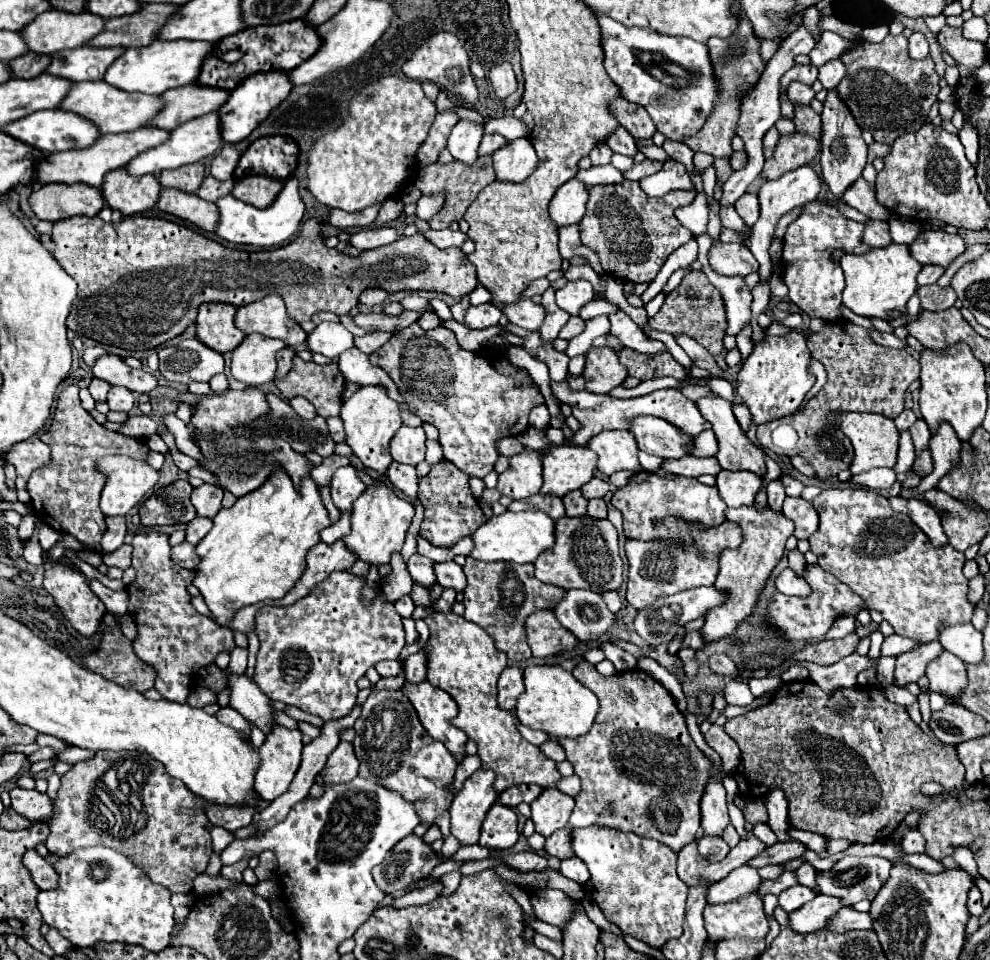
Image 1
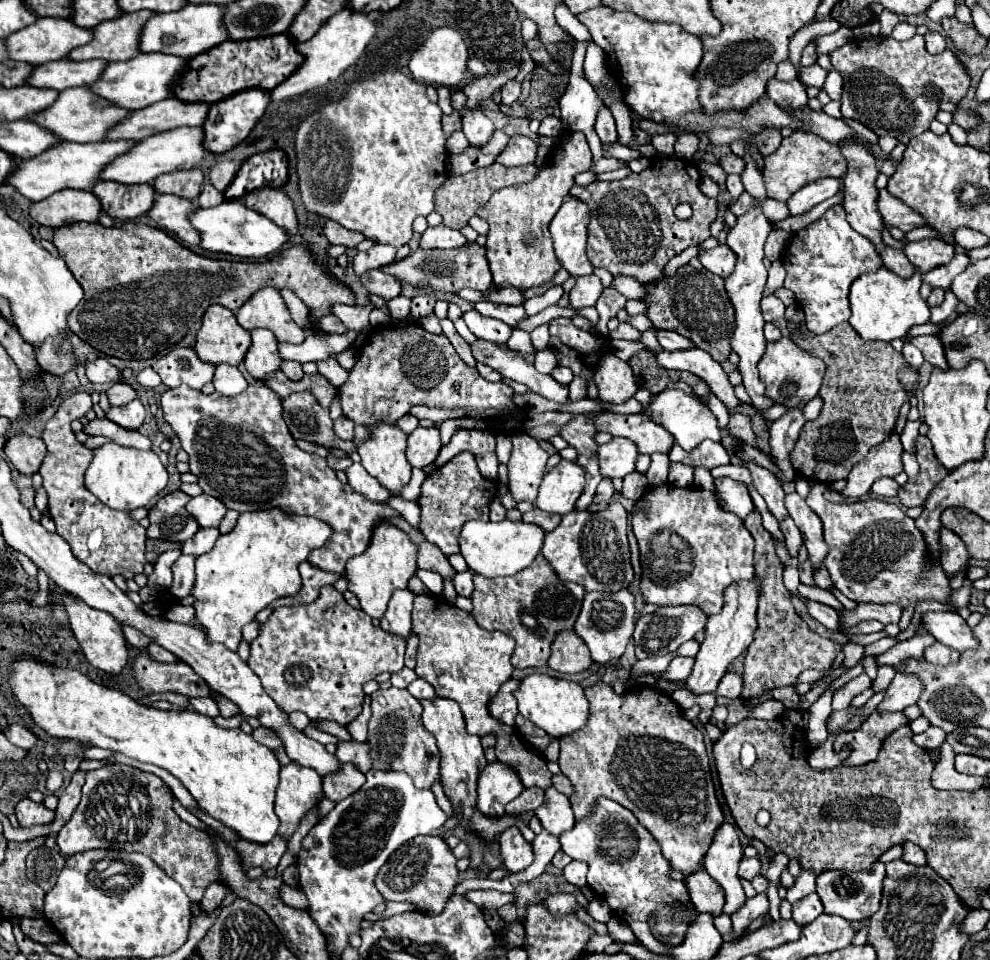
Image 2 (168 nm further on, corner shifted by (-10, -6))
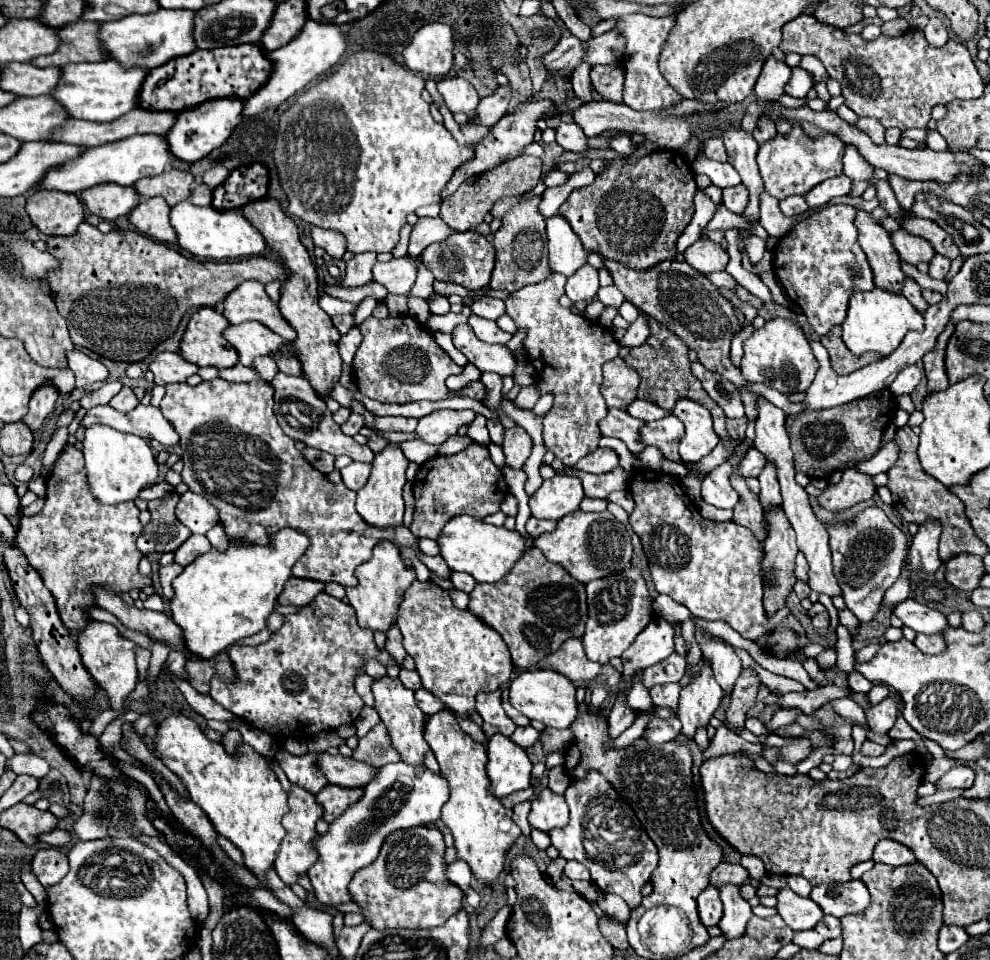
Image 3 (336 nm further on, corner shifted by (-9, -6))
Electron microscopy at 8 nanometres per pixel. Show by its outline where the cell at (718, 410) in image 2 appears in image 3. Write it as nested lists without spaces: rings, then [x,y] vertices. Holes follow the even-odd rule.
[[[724,462],[702,480],[702,500],[706,504],[712,504],[716,508],[734,508],[738,504],[738,496],[730,486],[730,478],[728,478],[730,470],[732,466]]]

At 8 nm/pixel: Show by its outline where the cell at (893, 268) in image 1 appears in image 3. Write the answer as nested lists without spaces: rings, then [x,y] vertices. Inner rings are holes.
[[[874,288],[870,292],[856,292],[850,298],[848,316],[842,324],[842,340],[854,352],[854,356],[874,352],[880,358],[886,358],[896,350],[906,332],[922,328],[924,328],[922,314],[906,298],[902,298],[902,294],[892,294],[882,288]]]

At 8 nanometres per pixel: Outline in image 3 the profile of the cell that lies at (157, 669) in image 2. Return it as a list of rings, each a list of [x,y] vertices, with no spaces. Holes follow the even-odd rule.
[[[210,658],[210,660],[188,660],[186,662],[186,670],[190,674],[190,684],[202,692],[202,694],[208,694],[210,690],[210,678],[216,674],[216,658]]]

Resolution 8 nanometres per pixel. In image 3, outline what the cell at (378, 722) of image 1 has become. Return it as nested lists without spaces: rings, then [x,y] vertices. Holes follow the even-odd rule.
[[[390,676],[376,678],[372,684],[372,692],[376,698],[376,712],[380,714],[380,720],[386,724],[392,744],[400,752],[402,760],[412,766],[422,766],[424,752],[428,750],[428,744],[424,740],[424,720],[422,720],[424,714],[414,702],[414,692],[404,688],[402,682],[398,682],[398,678],[392,680]]]

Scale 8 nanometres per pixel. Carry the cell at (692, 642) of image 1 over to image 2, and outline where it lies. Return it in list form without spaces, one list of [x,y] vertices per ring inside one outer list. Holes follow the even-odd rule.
[[[675,656],[673,662],[669,664],[669,668],[663,672],[665,680],[685,680],[691,674],[693,668],[693,658],[685,658],[685,656]]]

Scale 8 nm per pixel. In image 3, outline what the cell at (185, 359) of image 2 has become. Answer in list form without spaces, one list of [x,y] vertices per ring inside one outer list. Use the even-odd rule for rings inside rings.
[[[162,352],[150,362],[154,384],[166,386],[168,382],[186,382],[188,376],[198,372],[198,366],[186,362],[178,352]]]

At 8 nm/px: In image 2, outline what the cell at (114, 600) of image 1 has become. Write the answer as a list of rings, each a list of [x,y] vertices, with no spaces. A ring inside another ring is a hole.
[[[123,626],[123,634],[125,634],[125,638],[127,638],[127,642],[131,644],[131,646],[135,646],[135,648],[139,648],[139,650],[143,650],[145,646],[147,646],[147,642],[151,642],[147,636],[143,636],[143,634],[139,634],[139,630],[135,630],[133,626]]]

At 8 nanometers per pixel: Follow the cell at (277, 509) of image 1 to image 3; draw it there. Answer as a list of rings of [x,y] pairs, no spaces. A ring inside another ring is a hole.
[[[284,528],[274,534],[272,542],[268,546],[234,546],[226,552],[210,550],[202,556],[198,556],[192,564],[188,564],[178,578],[174,578],[174,598],[170,600],[172,620],[182,628],[182,638],[186,644],[186,650],[194,658],[212,658],[214,654],[226,650],[234,642],[248,638],[260,630],[266,628],[268,616],[274,612],[276,598],[282,592],[286,580],[290,578],[290,568],[294,562],[304,554],[308,546],[308,538],[292,528]]]

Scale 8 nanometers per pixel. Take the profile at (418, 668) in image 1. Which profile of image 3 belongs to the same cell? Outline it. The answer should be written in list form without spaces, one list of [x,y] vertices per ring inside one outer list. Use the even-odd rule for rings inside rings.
[[[426,688],[416,690],[416,692],[414,692],[414,698],[416,698],[416,702],[418,702],[418,708],[420,708],[424,714],[428,714],[428,716],[432,716],[434,712],[438,712],[438,710],[444,708],[442,702],[438,702],[438,698],[434,698],[434,694],[430,694]]]

